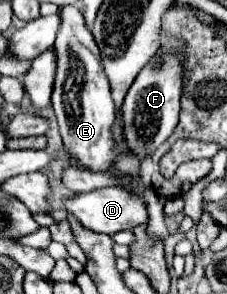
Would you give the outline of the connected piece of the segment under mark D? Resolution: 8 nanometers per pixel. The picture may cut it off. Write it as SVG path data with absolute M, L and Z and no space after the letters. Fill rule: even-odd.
M105 187L105 189L95 189L89 193L75 195L65 203L65 209L73 213L87 229L107 235L133 229L133 225L141 225L141 221L149 223L149 213L143 197L133 197L133 193L125 193L125 189L117 189L117 187Z

